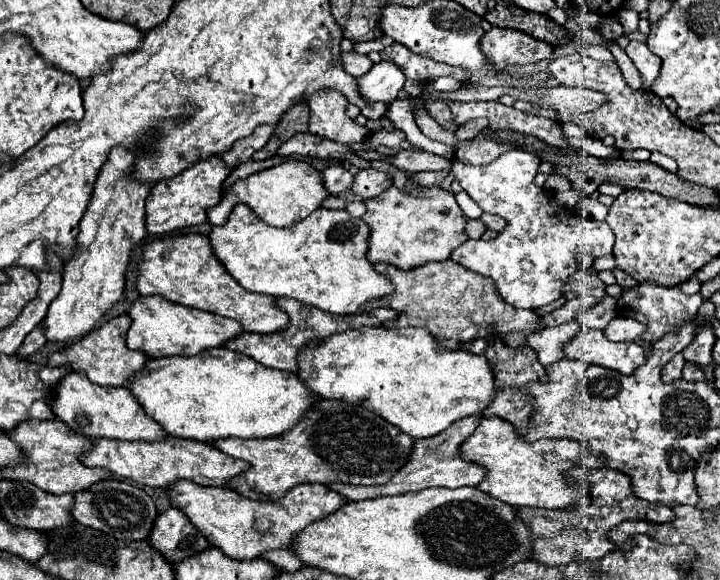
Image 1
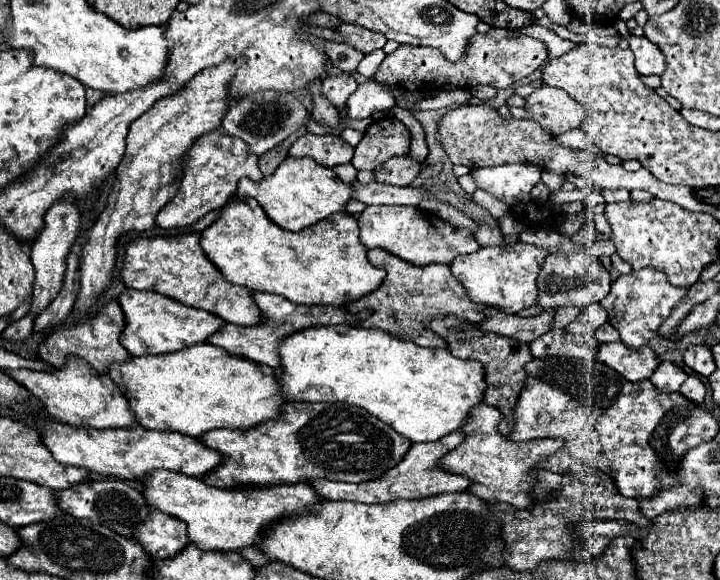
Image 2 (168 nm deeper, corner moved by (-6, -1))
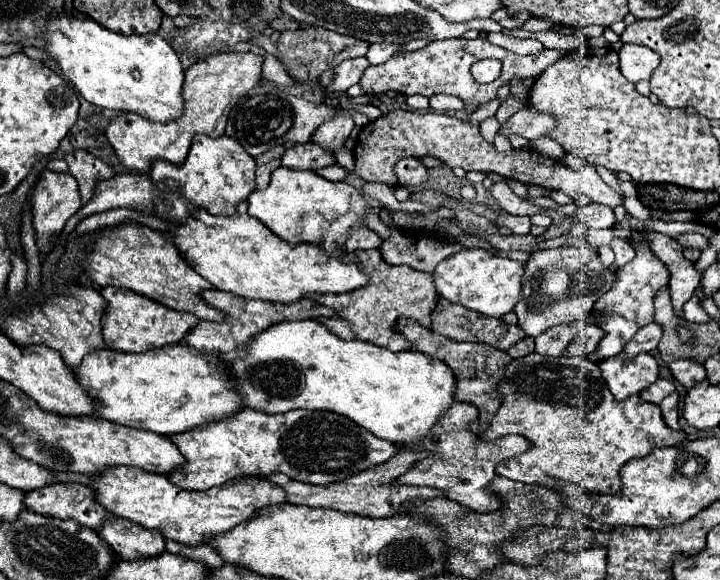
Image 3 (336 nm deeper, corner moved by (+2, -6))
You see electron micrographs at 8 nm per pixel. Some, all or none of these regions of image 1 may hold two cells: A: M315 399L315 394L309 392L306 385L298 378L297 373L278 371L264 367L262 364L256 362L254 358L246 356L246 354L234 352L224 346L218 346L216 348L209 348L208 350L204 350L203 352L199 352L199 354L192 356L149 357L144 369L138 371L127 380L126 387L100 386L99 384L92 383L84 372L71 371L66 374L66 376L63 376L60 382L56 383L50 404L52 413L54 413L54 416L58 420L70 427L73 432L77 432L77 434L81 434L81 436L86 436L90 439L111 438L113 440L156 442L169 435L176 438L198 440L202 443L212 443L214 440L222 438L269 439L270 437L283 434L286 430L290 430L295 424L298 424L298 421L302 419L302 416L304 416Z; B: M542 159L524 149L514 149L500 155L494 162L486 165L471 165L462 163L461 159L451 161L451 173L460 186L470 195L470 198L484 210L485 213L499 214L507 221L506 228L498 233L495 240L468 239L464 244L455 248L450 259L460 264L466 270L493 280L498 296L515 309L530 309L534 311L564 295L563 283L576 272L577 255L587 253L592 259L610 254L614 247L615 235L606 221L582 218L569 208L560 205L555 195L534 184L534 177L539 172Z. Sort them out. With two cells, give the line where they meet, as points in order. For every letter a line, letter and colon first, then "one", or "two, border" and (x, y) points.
A: two, border (127, 386), (127, 389), (143, 411), (168, 434)
B: one

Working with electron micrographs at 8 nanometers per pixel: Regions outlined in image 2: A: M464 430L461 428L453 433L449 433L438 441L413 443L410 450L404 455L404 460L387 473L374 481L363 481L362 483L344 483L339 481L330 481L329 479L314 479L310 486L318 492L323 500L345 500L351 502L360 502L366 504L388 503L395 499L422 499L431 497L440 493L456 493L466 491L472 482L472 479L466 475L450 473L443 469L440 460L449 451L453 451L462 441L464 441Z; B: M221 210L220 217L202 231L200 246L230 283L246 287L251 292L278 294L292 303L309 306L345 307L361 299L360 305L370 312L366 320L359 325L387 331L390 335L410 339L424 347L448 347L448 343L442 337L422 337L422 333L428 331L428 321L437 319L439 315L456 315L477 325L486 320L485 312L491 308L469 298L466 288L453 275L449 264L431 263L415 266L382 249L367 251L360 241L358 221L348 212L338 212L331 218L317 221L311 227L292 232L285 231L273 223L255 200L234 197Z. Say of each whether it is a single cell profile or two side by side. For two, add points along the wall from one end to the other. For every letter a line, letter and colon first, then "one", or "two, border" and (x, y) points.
A: one
B: two, border (367, 251), (367, 260), (371, 264), (382, 268), (386, 274), (382, 282), (361, 299)

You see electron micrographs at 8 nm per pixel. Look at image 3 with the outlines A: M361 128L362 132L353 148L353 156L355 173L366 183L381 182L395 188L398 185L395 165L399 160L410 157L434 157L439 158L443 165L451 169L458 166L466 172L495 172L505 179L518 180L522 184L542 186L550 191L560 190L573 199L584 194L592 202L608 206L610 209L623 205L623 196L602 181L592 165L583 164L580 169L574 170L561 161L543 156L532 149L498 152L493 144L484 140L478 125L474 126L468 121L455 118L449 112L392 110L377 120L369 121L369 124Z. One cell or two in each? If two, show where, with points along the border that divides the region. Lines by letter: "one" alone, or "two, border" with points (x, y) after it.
A: one

